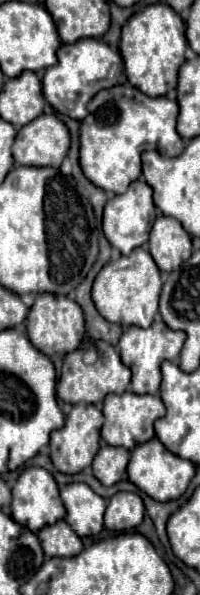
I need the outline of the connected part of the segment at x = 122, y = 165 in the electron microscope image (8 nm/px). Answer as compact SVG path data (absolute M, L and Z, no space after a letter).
M131 85L101 89L89 101L89 113L81 121L81 169L85 177L103 191L125 193L141 175L141 153L151 147L163 155L177 157L183 153L183 139L175 131L177 101L167 97L149 97Z

